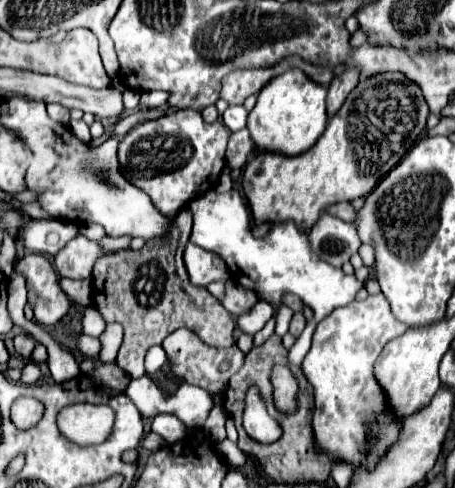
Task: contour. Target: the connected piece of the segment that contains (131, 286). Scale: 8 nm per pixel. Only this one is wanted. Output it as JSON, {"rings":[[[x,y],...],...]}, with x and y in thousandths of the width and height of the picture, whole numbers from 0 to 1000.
{"rings":[[[402,426],[389,439],[385,463],[358,492],[327,492],[310,512],[257,512],[222,525],[204,549],[204,619],[231,660],[262,660],[275,672],[275,693],[257,725],[257,750],[288,775],[319,766],[314,734],[332,709],[356,705],[363,689],[389,672],[415,672],[468,713],[501,713],[516,703],[512,648],[451,590],[420,586],[402,545],[402,512],[420,480],[420,430]]]}

